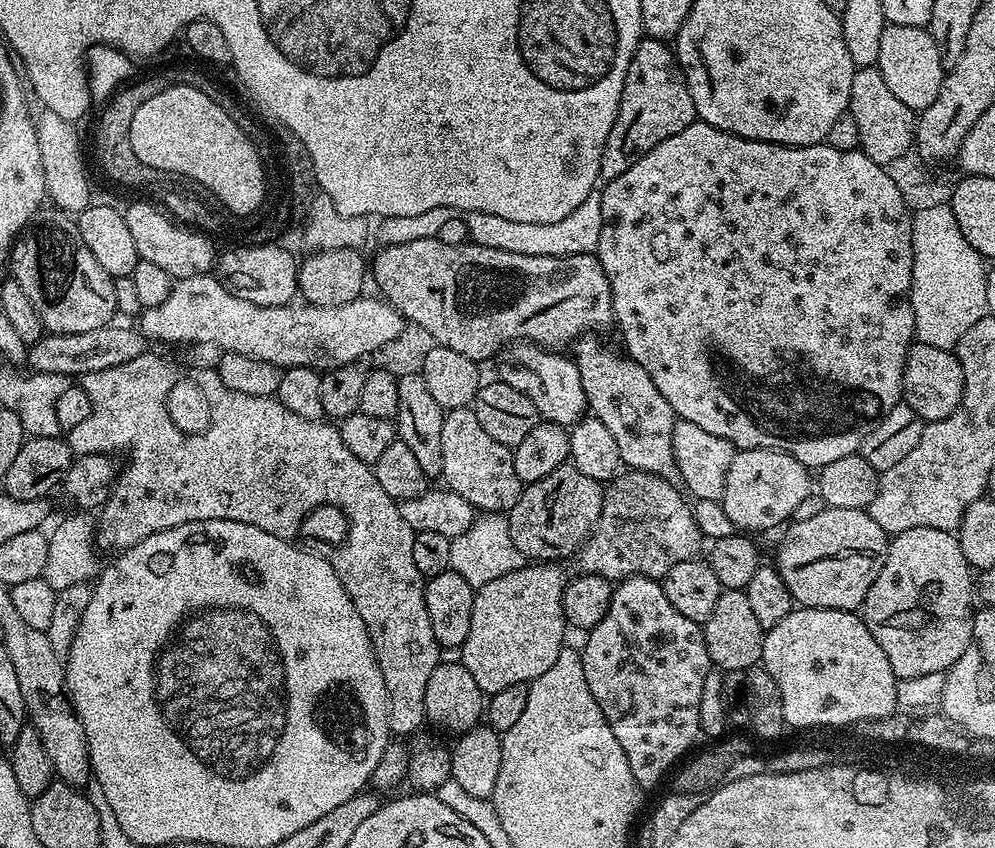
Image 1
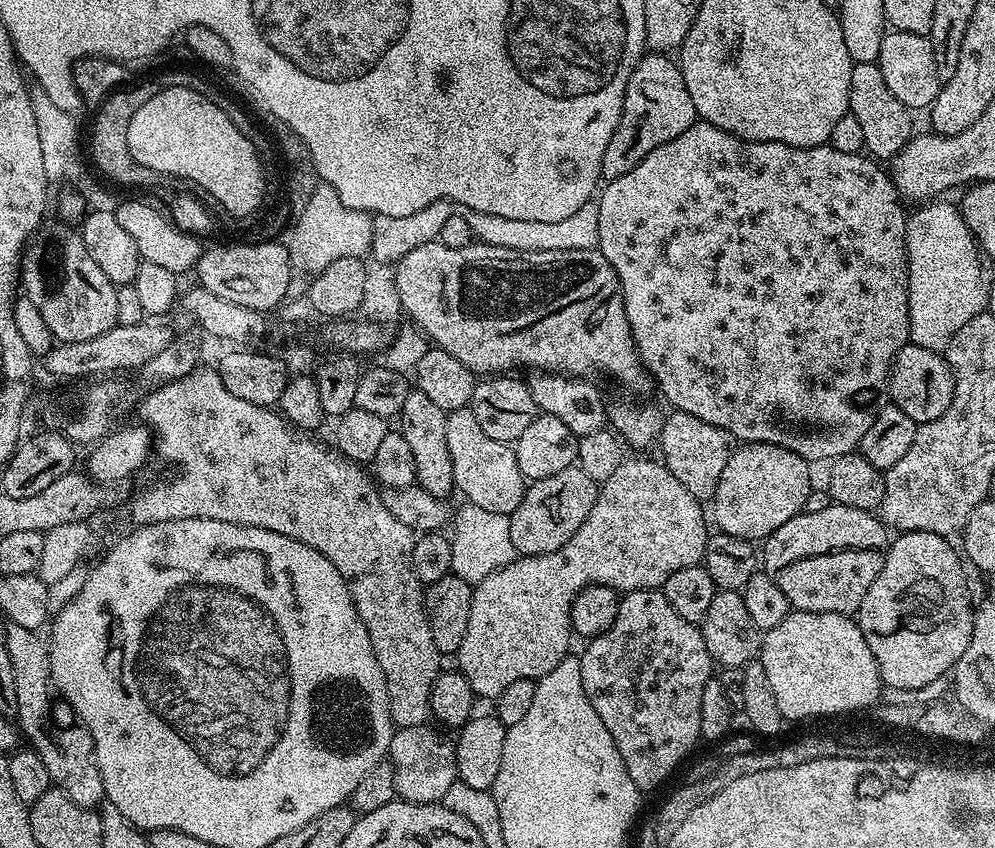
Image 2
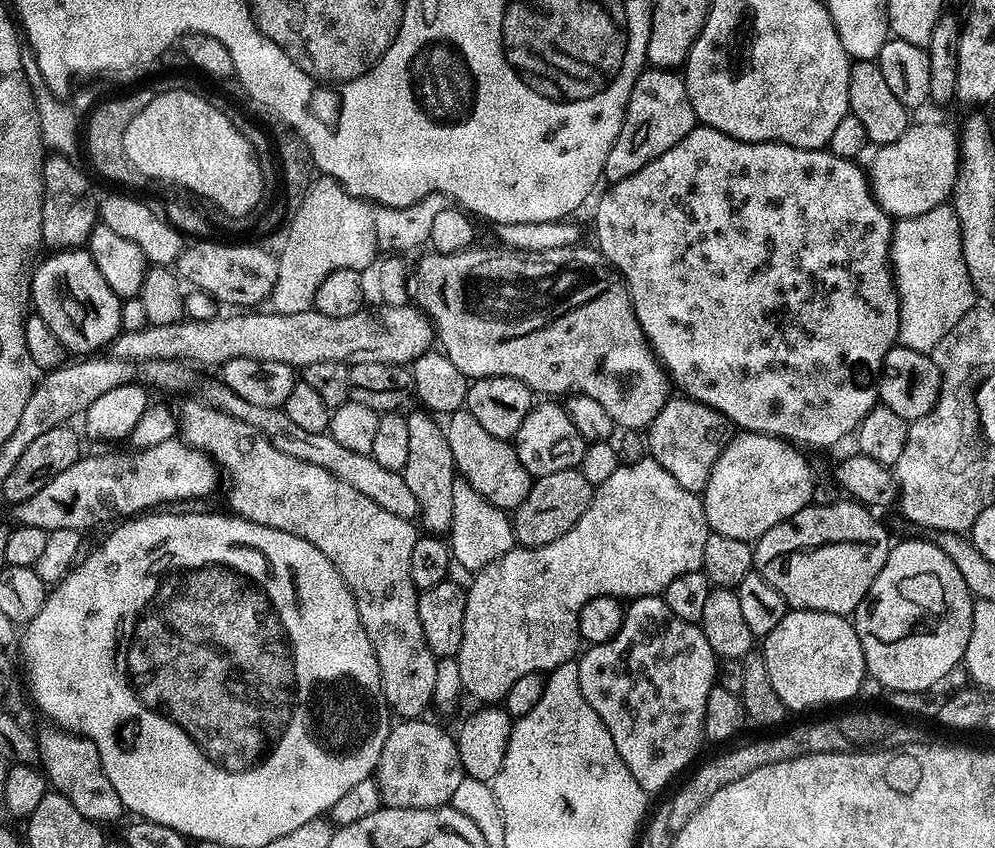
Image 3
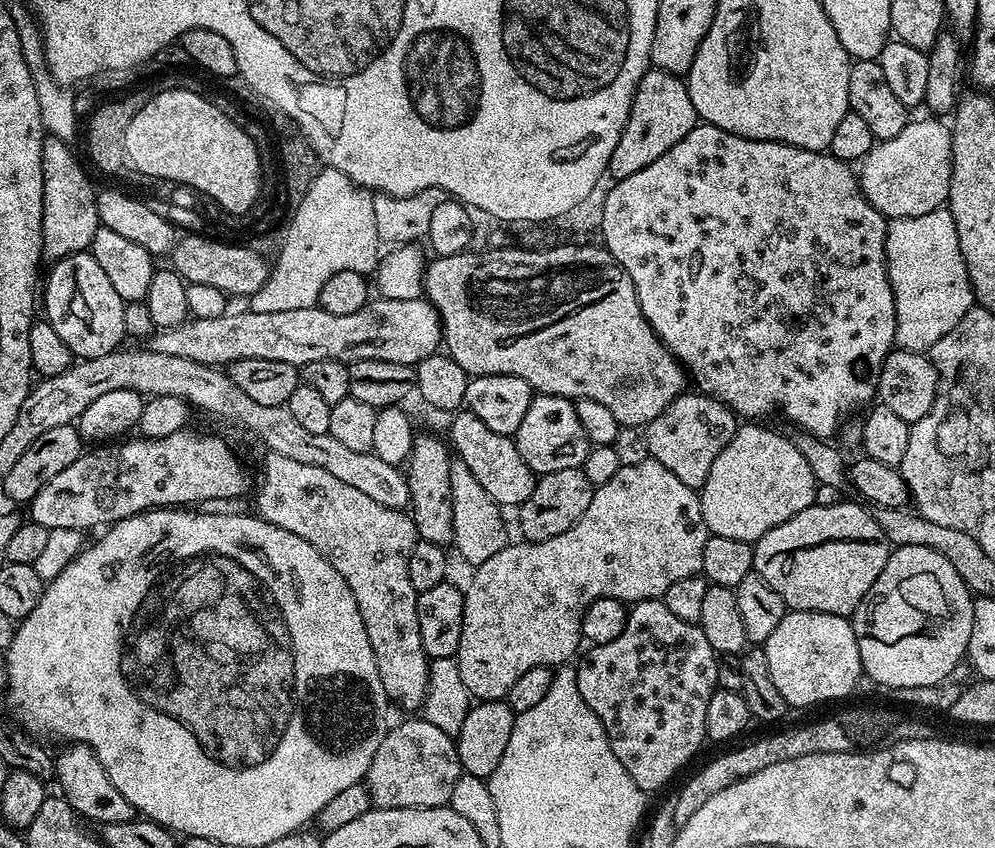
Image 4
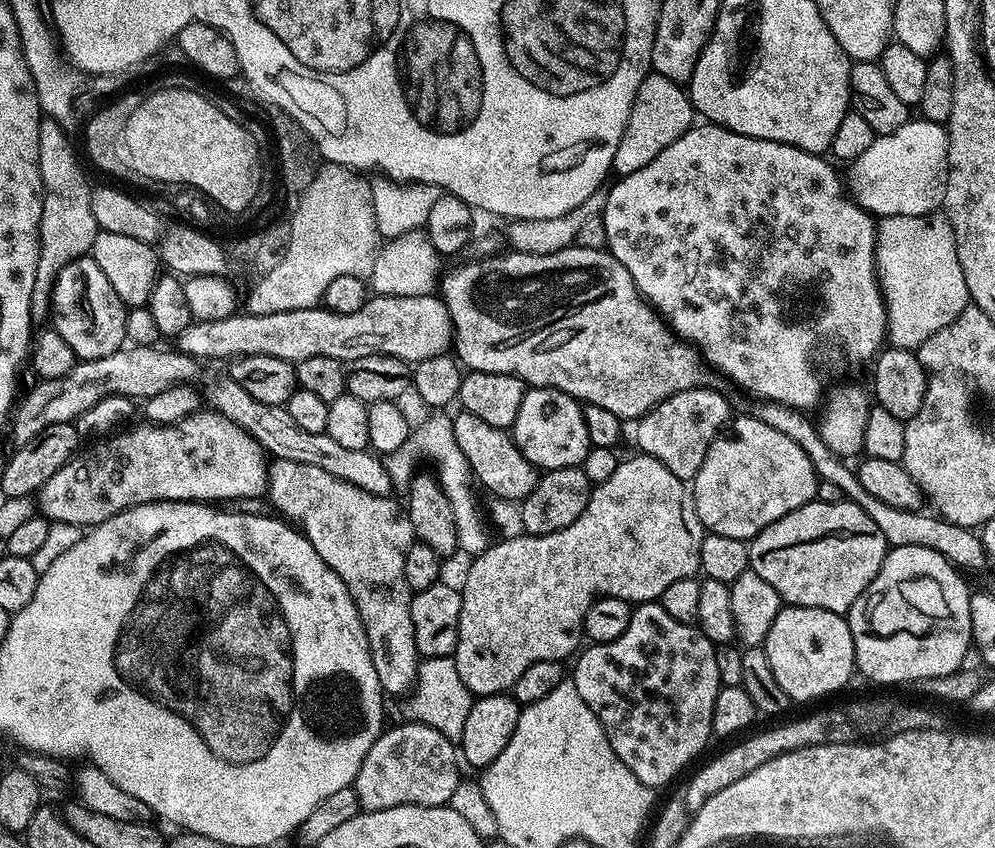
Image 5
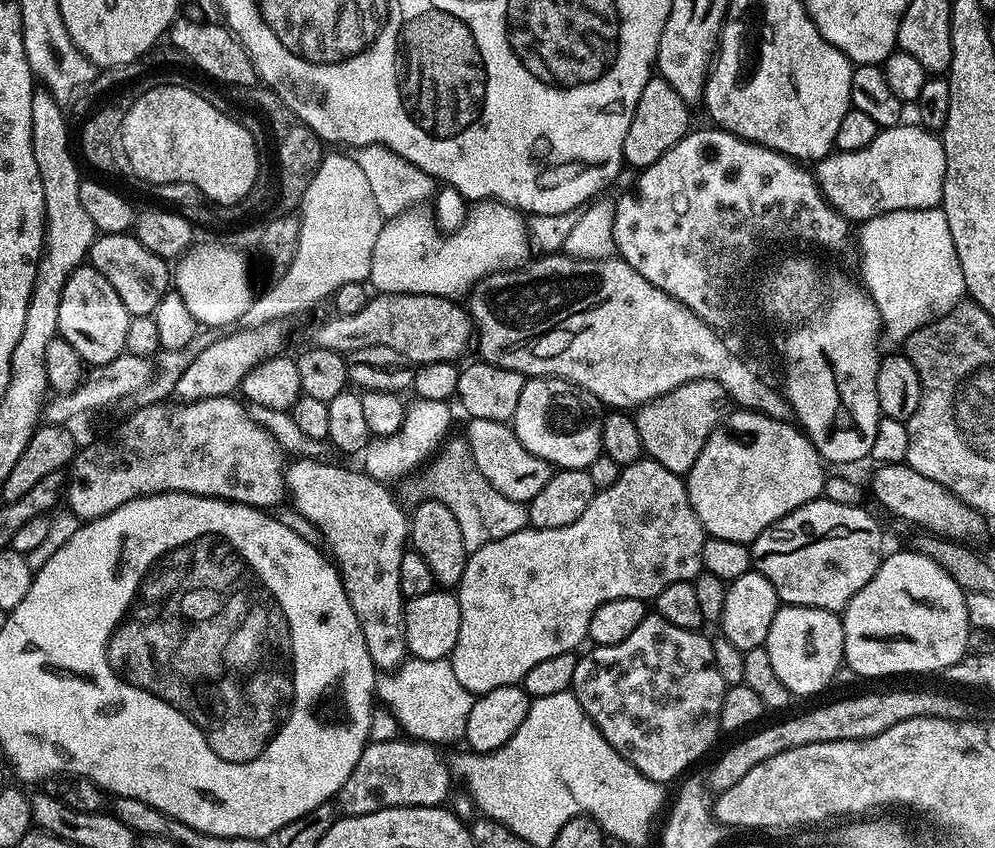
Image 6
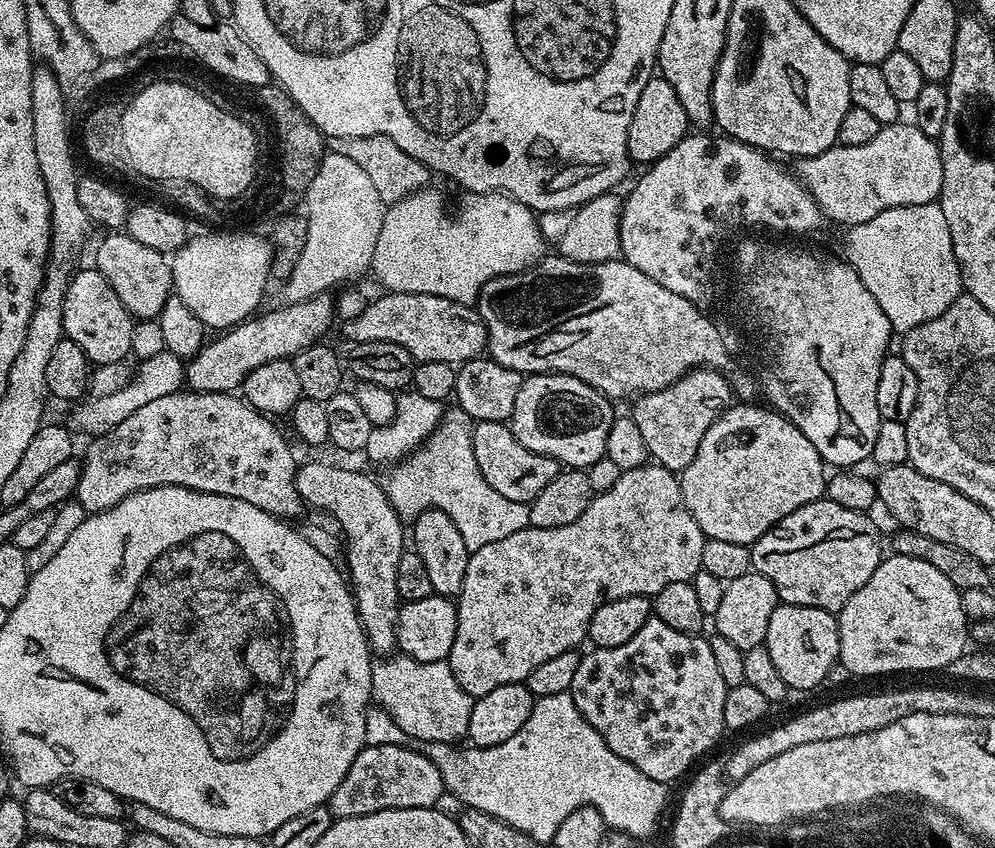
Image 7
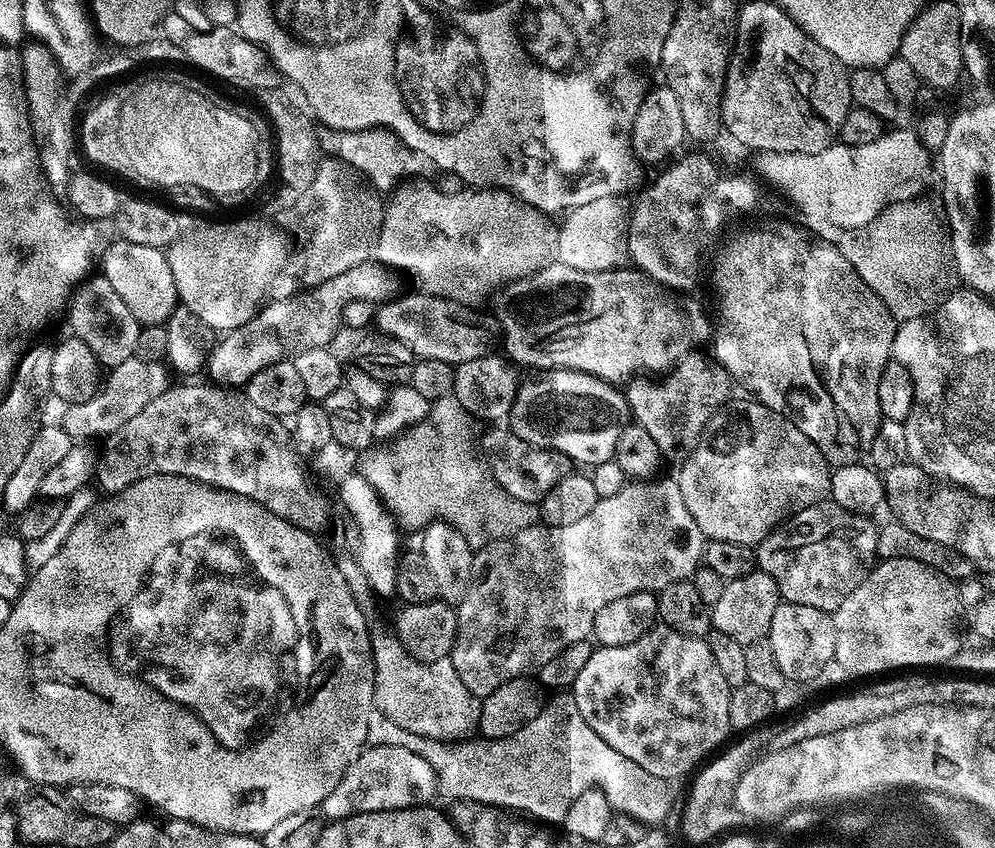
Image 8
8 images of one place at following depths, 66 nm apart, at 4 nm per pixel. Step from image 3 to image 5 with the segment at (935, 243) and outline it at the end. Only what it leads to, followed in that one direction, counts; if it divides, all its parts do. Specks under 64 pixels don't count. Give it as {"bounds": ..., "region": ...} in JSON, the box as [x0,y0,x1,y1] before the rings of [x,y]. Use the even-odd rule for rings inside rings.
{"bounds":[876,214,970,349],"region":[[[943,214],[883,217],[876,225],[876,279],[880,282],[888,315],[887,339],[894,348],[919,349],[930,334],[938,334],[942,326],[950,326],[950,322],[954,322],[954,318],[970,304],[962,262],[958,262],[954,230]]]}

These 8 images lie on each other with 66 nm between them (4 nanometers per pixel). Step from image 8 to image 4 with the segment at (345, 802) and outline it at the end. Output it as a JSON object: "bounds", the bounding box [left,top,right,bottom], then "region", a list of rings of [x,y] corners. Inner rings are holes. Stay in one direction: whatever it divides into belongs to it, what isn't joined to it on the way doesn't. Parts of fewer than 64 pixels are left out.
{"bounds":[366,718,462,808],"region":[[[423,718],[417,720],[404,720],[400,725],[389,727],[388,731],[384,733],[382,742],[378,746],[378,750],[374,754],[374,760],[370,762],[368,767],[368,774],[366,777],[366,787],[373,805],[378,808],[443,808],[449,803],[451,795],[454,791],[454,786],[457,785],[458,780],[461,778],[462,769],[460,767],[460,755],[456,749],[456,741],[453,737],[443,733],[438,726],[434,726],[430,721]]]}

